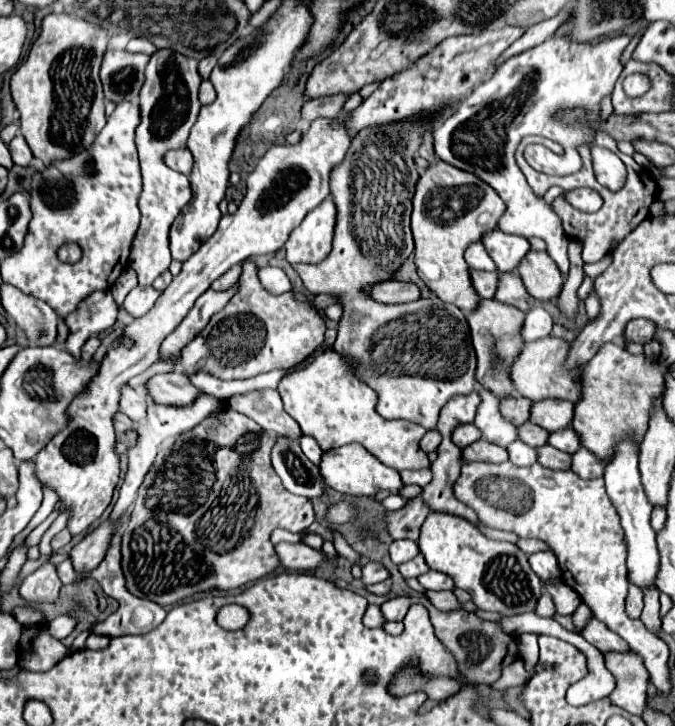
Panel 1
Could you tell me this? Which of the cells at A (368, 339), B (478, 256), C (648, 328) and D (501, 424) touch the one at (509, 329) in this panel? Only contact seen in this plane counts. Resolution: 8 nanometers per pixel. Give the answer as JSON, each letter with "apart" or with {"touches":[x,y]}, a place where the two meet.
{"A":{"touches":[472,346]},"B":"apart","C":"apart","D":{"touches":[488,391]}}

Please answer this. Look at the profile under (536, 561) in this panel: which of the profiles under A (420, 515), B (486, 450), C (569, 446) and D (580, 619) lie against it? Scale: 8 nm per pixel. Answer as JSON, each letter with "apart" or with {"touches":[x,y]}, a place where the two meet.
{"A":"apart","B":"apart","C":"apart","D":"apart"}

